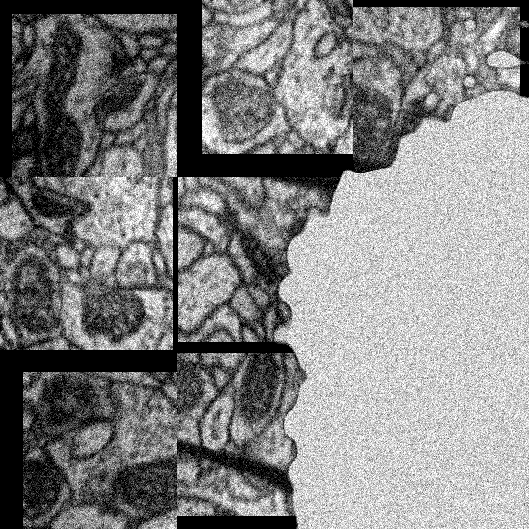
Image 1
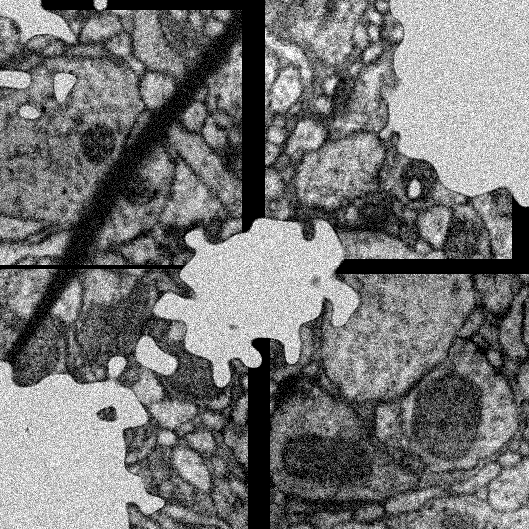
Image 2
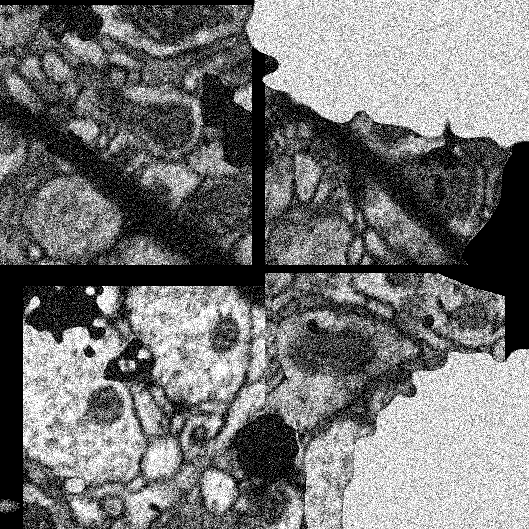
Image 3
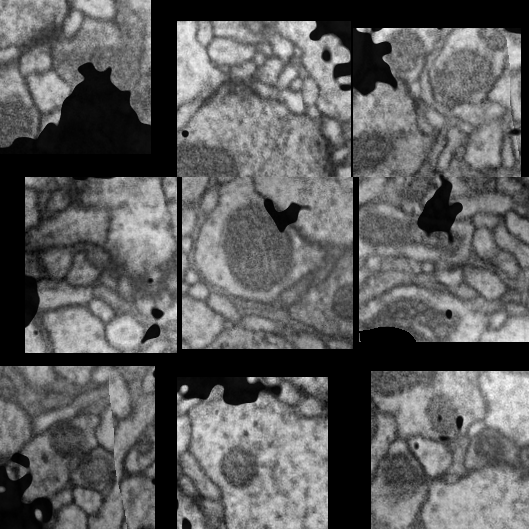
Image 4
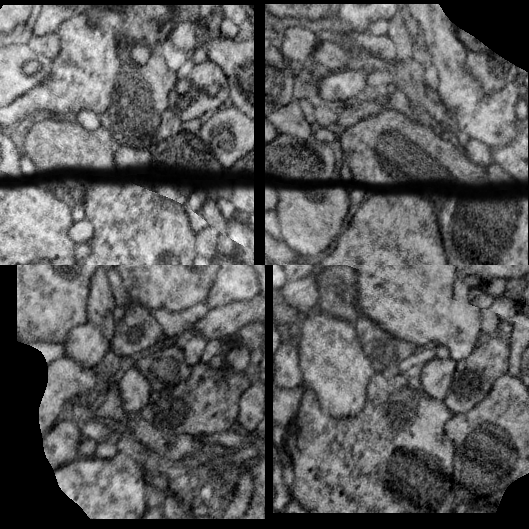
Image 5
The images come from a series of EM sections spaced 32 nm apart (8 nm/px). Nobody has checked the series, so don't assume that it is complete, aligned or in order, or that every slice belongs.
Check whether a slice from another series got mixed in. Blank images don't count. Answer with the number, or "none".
1

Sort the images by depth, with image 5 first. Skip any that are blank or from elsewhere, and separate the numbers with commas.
5, 2, 3, 4

